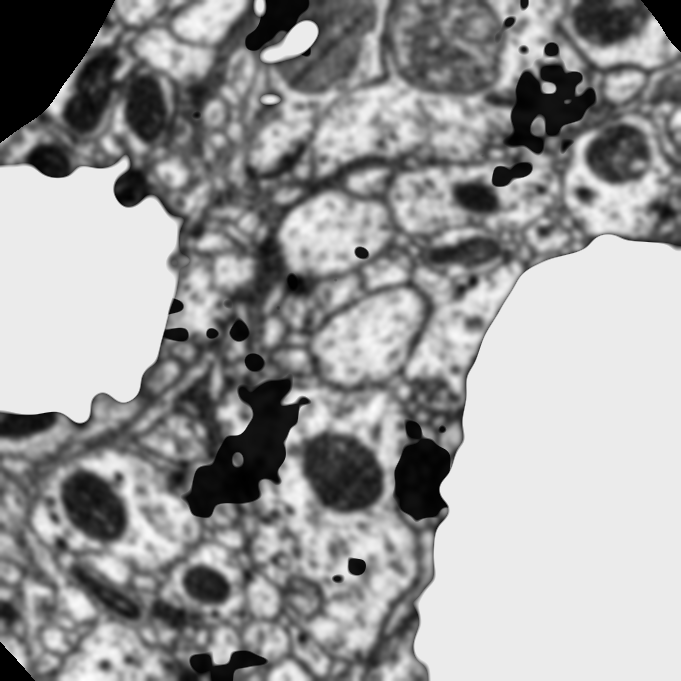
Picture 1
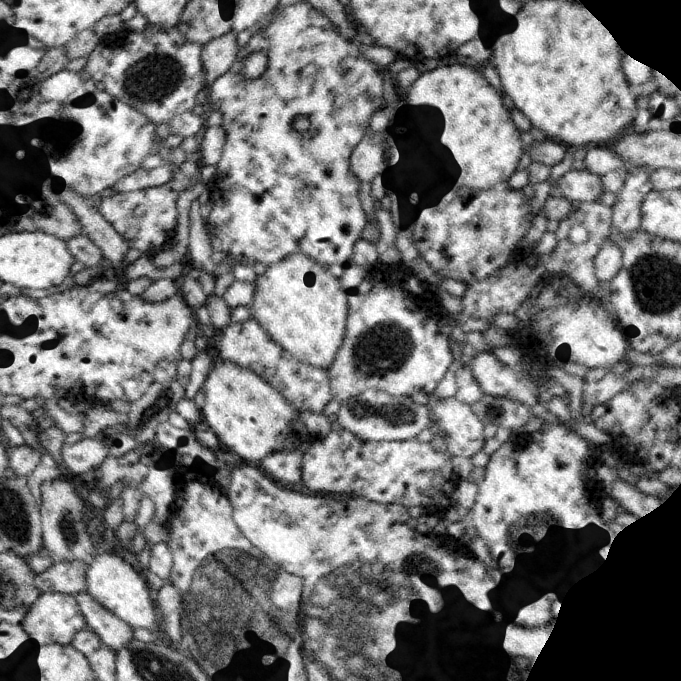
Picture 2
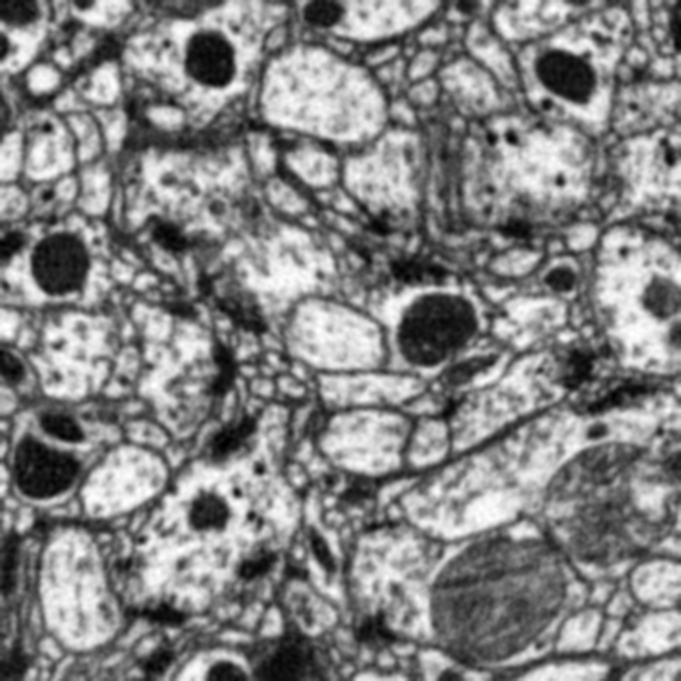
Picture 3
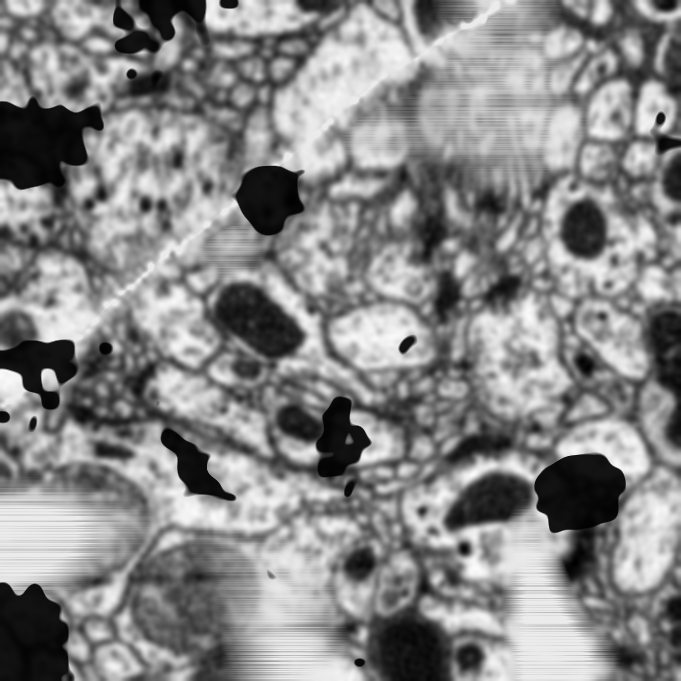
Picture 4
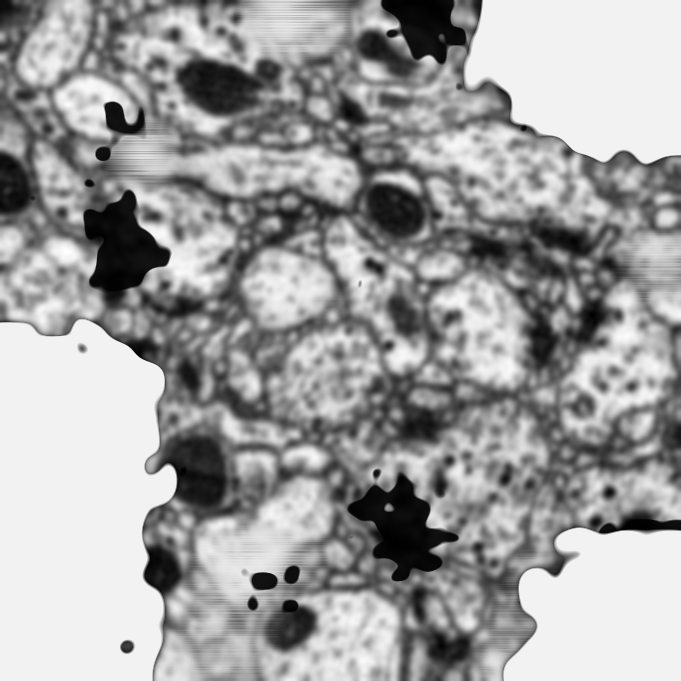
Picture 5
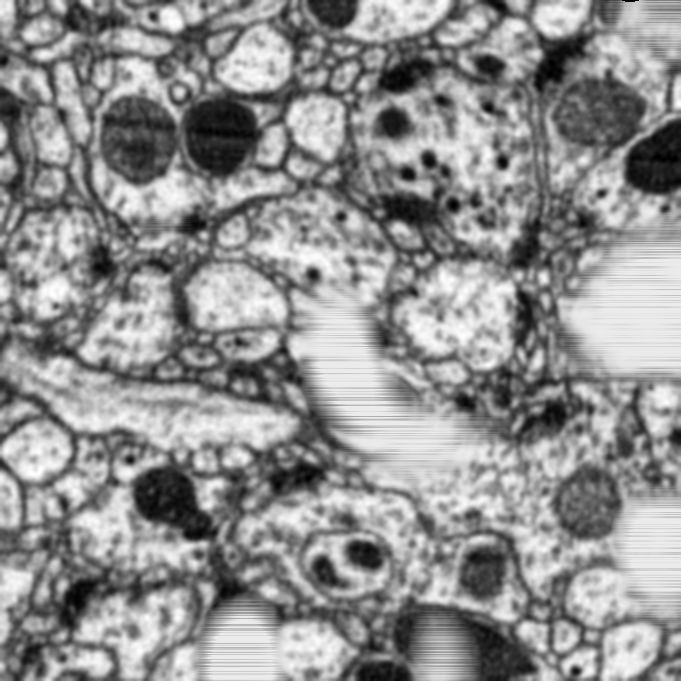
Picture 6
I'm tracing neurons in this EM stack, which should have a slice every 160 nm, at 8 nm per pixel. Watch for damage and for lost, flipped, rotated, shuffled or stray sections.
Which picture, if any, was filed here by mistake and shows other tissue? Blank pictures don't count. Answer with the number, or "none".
none

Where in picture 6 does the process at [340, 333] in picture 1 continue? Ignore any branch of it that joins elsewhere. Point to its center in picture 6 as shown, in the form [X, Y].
[221, 296]

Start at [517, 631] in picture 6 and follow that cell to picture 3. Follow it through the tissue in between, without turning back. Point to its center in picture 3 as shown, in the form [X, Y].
[580, 629]

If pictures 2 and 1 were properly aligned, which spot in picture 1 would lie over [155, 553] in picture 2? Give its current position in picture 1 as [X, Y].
[226, 77]

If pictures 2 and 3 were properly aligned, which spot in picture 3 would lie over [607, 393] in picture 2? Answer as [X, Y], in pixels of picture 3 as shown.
[626, 180]

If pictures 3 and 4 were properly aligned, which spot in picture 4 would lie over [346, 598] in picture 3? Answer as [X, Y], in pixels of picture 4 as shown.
[342, 577]

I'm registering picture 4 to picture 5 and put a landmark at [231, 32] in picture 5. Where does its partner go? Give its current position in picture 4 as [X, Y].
[491, 562]

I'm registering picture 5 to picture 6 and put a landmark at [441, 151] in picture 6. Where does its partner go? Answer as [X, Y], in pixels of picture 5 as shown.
[431, 479]

